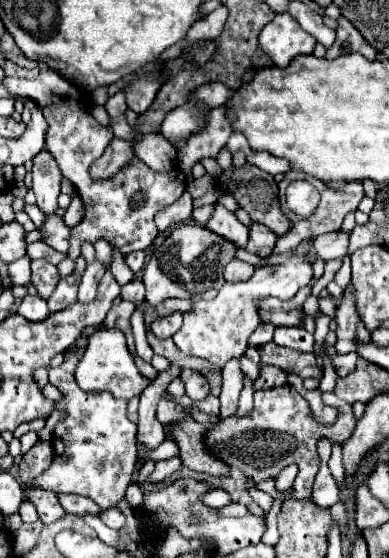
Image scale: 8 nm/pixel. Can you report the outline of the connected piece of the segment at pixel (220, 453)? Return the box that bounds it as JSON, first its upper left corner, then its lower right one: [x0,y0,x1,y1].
[207,384,357,498]

